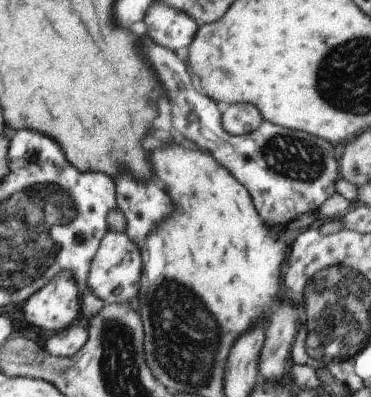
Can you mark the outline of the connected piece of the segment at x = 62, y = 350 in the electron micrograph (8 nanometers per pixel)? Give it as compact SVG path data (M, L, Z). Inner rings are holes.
M82 321L50 336L44 348L50 355L56 355L56 357L72 357L88 343L89 339L88 324Z

